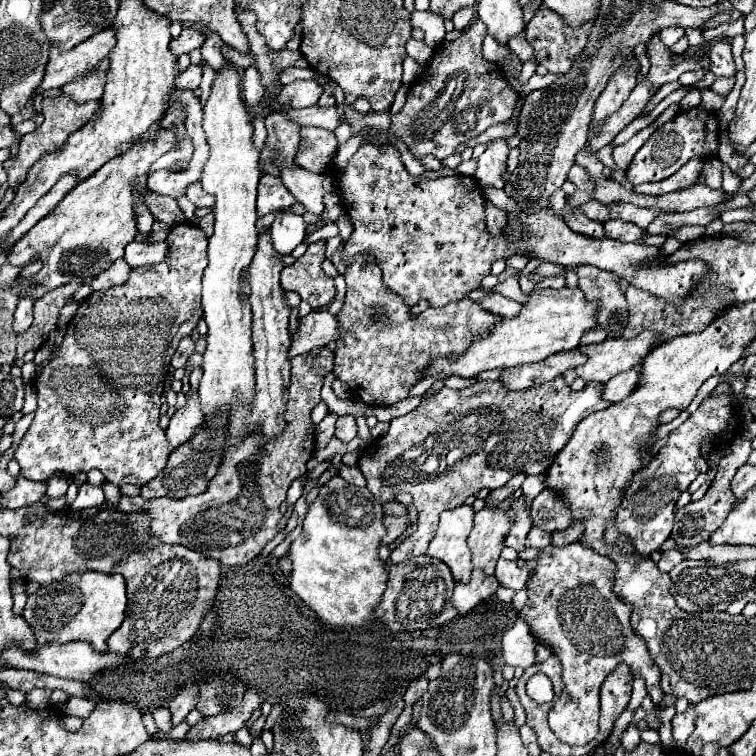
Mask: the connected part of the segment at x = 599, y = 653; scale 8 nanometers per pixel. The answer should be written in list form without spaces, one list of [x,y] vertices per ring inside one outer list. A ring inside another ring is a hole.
[[[573,542],[565,548],[555,548],[547,546],[541,550],[537,556],[537,568],[531,572],[527,580],[527,592],[529,600],[525,608],[521,610],[523,620],[529,624],[533,636],[541,642],[545,642],[555,656],[559,656],[561,666],[563,666],[563,692],[561,696],[553,702],[549,710],[549,726],[555,732],[555,736],[567,744],[573,746],[585,746],[589,744],[599,730],[599,688],[605,676],[615,670],[619,662],[625,662],[633,674],[643,676],[647,682],[647,692],[653,700],[655,706],[661,704],[663,700],[663,690],[661,690],[661,678],[655,662],[649,658],[649,652],[645,650],[645,642],[641,636],[635,634],[635,630],[629,624],[631,616],[631,606],[629,602],[619,600],[613,594],[613,574],[615,574],[615,562],[609,560],[607,556],[601,556],[593,548],[589,550],[587,544],[583,542]]]

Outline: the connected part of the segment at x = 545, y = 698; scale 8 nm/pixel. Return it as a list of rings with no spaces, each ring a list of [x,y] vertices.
[[[538,672],[532,676],[526,685],[527,694],[537,703],[551,702],[554,698],[552,683],[549,678]]]

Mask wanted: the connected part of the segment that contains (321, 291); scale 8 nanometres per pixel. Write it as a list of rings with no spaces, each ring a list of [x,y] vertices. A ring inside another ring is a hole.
[[[319,240],[315,244],[309,244],[307,252],[301,258],[297,258],[291,266],[285,266],[285,270],[281,272],[281,286],[283,286],[283,290],[297,292],[301,296],[301,300],[311,304],[313,310],[317,310],[321,306],[327,306],[335,298],[335,294],[337,294],[337,290],[333,286],[333,278],[329,278],[321,270],[323,260],[325,260],[325,240]]]

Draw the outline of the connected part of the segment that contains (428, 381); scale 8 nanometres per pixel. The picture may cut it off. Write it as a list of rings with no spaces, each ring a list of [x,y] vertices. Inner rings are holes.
[[[438,374],[437,376],[424,378],[422,381],[417,383],[409,392],[409,397],[420,396],[422,397],[425,392],[437,381],[444,381],[446,378],[450,377],[448,374]]]

